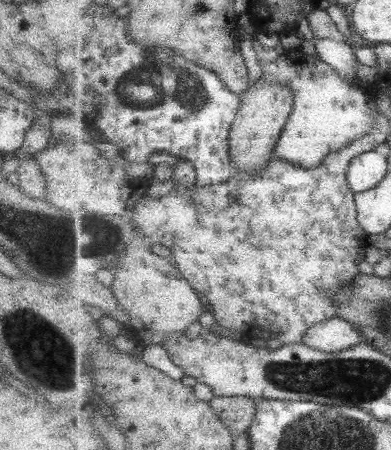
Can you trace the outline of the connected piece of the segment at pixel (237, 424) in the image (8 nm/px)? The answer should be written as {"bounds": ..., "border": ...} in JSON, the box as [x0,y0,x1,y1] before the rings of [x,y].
{"bounds":[211,397,258,433],"border":[[[215,397],[211,404],[234,433],[248,432],[257,414],[258,399],[248,397]]]}

